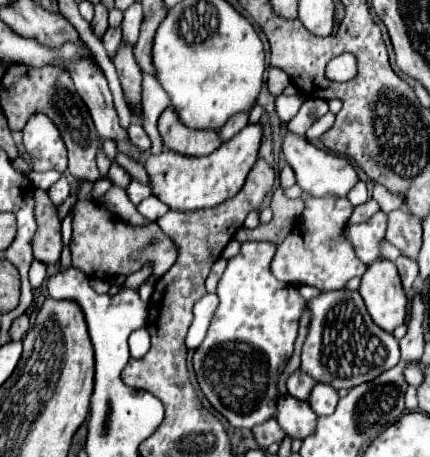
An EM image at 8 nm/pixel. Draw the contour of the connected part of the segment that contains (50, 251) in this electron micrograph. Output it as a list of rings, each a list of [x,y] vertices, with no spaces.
[[[35,191],[35,221],[37,231],[33,235],[33,257],[45,265],[57,263],[61,255],[61,233],[55,205],[51,203],[47,191]]]

